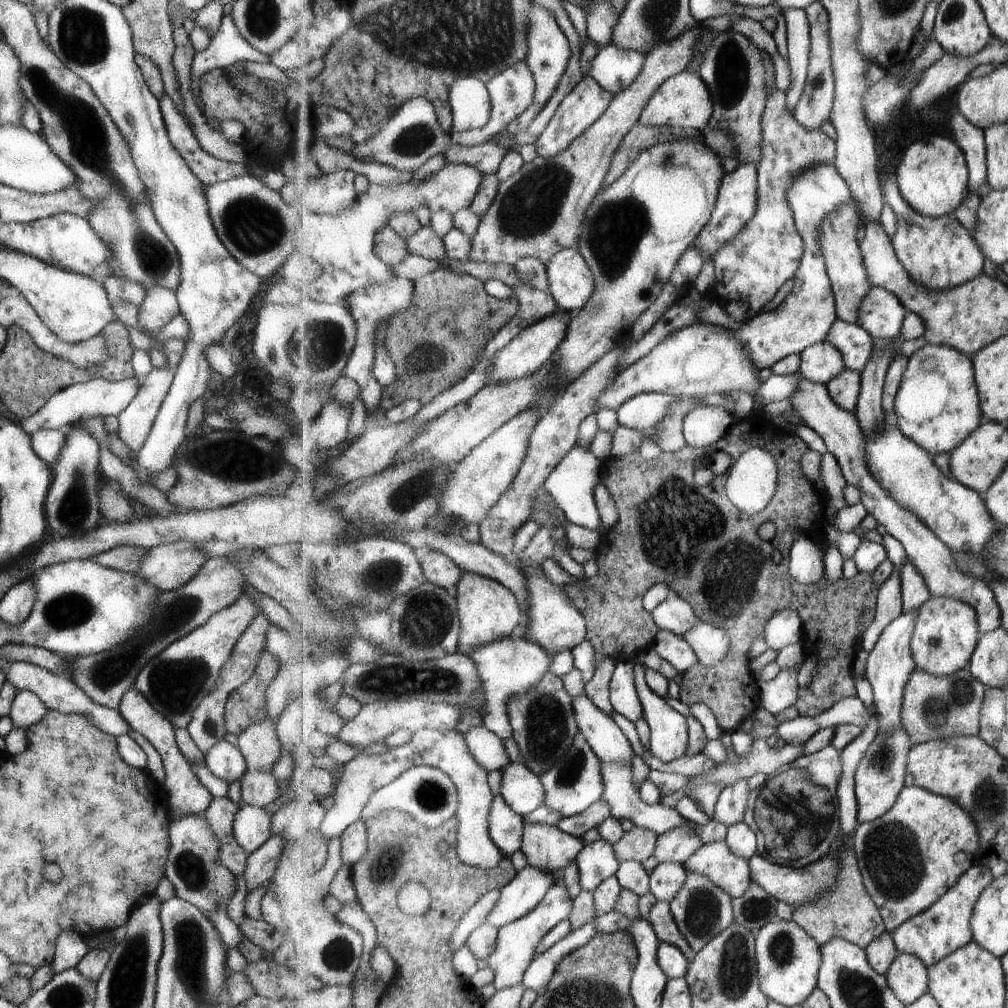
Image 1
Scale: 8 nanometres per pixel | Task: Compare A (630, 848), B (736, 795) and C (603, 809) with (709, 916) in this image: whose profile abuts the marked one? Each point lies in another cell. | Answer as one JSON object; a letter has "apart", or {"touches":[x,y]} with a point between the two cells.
{"A":"apart","B":"apart","C":"apart"}

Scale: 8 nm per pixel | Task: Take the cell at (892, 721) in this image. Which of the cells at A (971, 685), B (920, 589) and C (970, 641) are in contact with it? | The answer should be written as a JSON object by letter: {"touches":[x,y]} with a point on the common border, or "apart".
{"A":{"touches":[903,698]},"B":{"touches":[911,610]},"C":{"touches":[911,640]}}

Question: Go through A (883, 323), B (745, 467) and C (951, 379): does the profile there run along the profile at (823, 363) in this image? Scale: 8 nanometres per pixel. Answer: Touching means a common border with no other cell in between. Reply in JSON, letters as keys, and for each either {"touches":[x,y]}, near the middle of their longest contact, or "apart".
{"A":"apart","B":"apart","C":"apart"}

